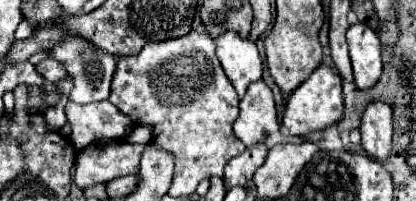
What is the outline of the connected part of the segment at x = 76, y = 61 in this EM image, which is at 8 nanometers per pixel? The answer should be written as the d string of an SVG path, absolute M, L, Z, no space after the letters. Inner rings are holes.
M68 37L64 41L64 45L54 47L48 53L52 59L62 61L66 65L66 71L74 77L74 89L70 93L70 101L84 105L84 103L98 103L98 101L108 99L112 73L116 69L116 59L110 53L106 53L98 47L92 47L88 41L84 41L80 37Z

